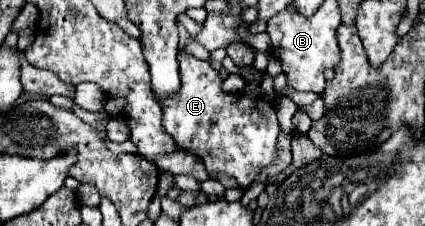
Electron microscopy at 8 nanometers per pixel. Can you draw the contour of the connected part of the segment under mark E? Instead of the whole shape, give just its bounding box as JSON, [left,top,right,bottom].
[162,51,282,179]

